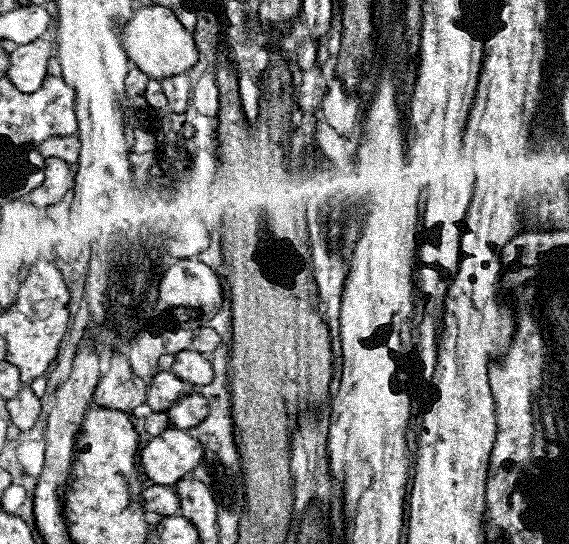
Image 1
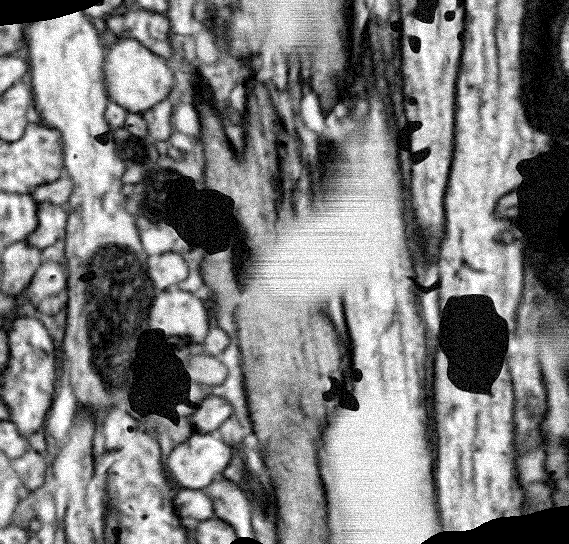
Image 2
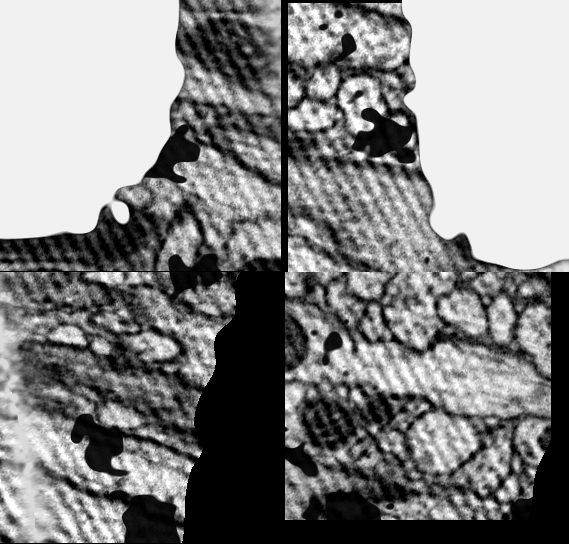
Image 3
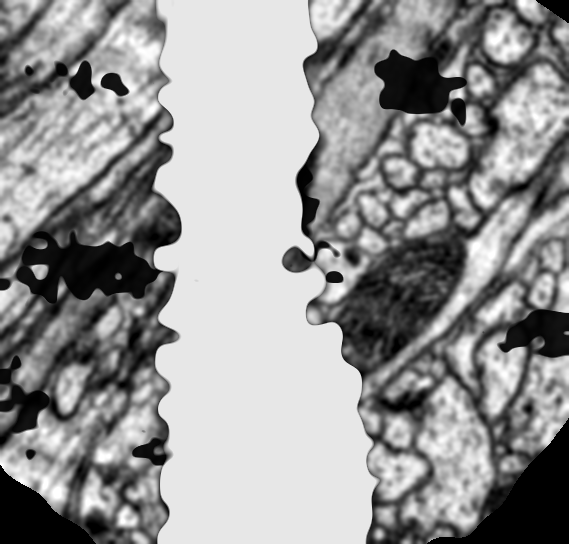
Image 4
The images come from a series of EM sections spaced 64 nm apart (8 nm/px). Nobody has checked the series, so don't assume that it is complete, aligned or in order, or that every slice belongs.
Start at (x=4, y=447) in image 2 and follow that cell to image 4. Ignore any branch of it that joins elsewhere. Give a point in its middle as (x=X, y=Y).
(x=541, y=295)

